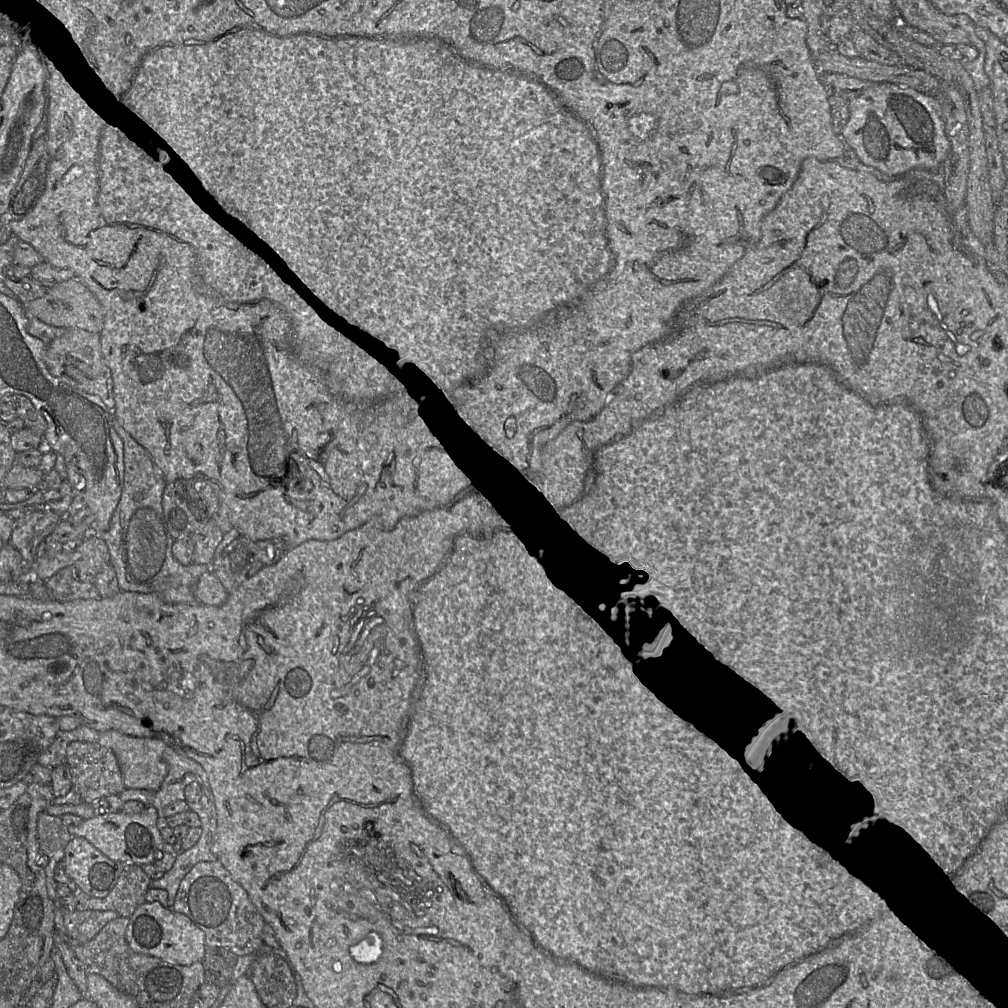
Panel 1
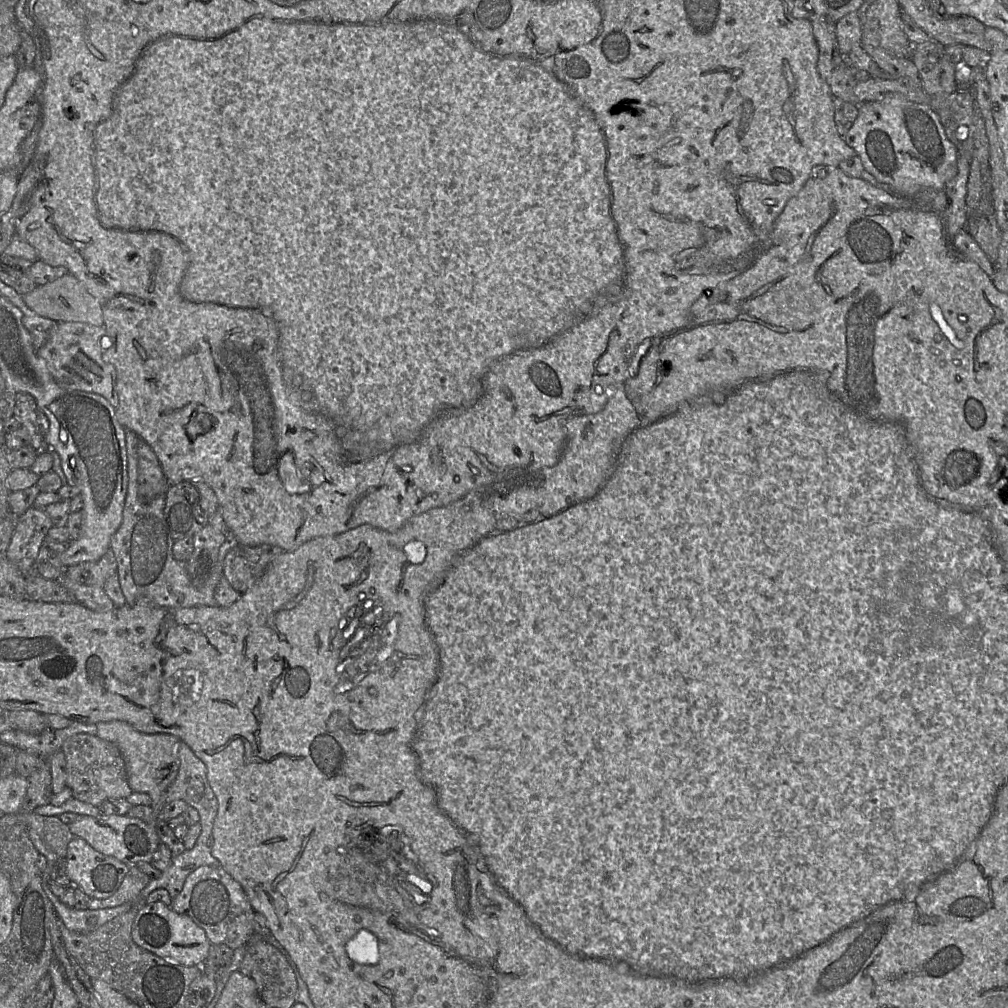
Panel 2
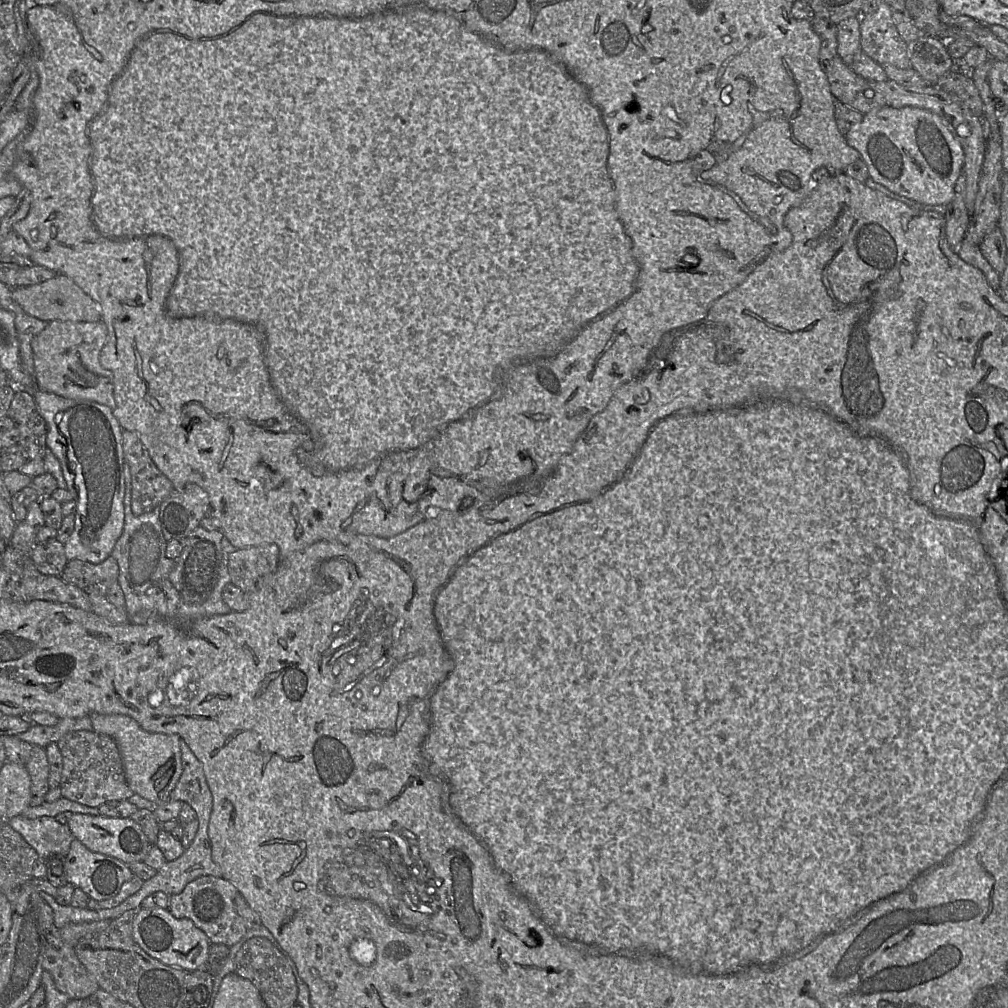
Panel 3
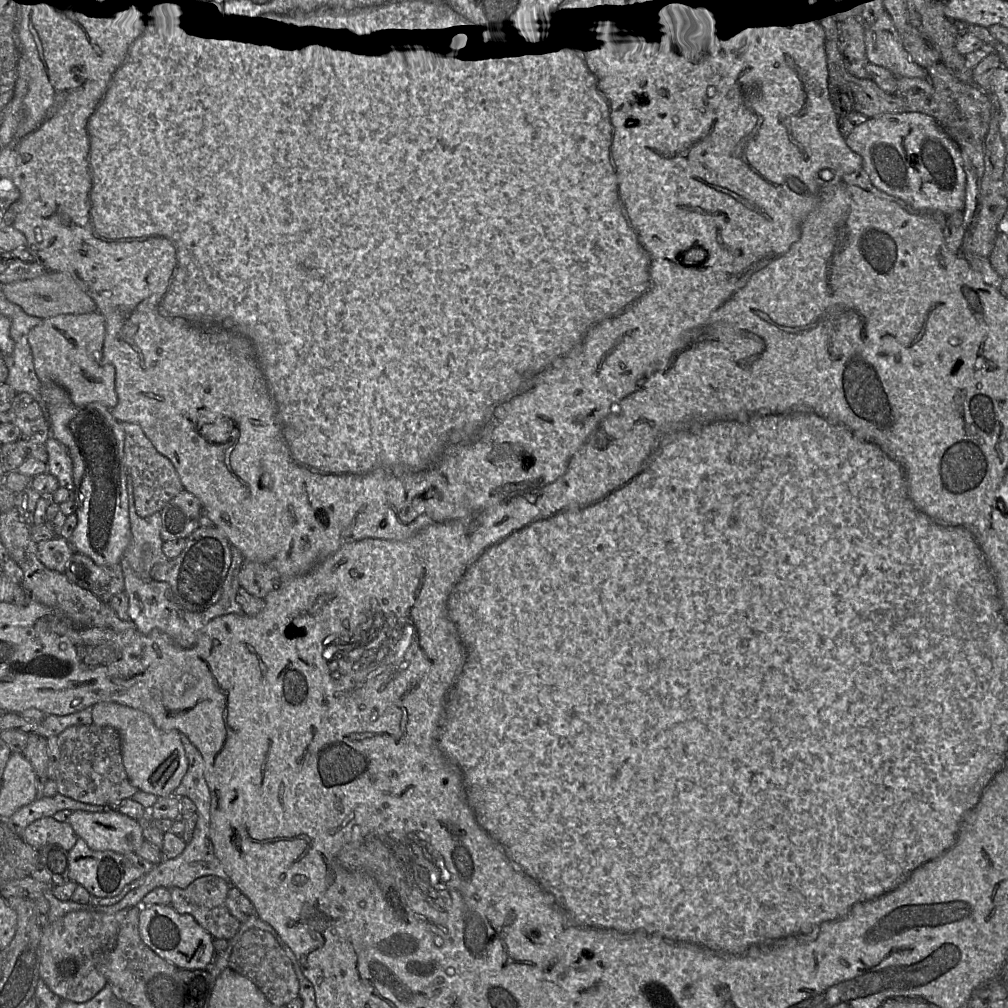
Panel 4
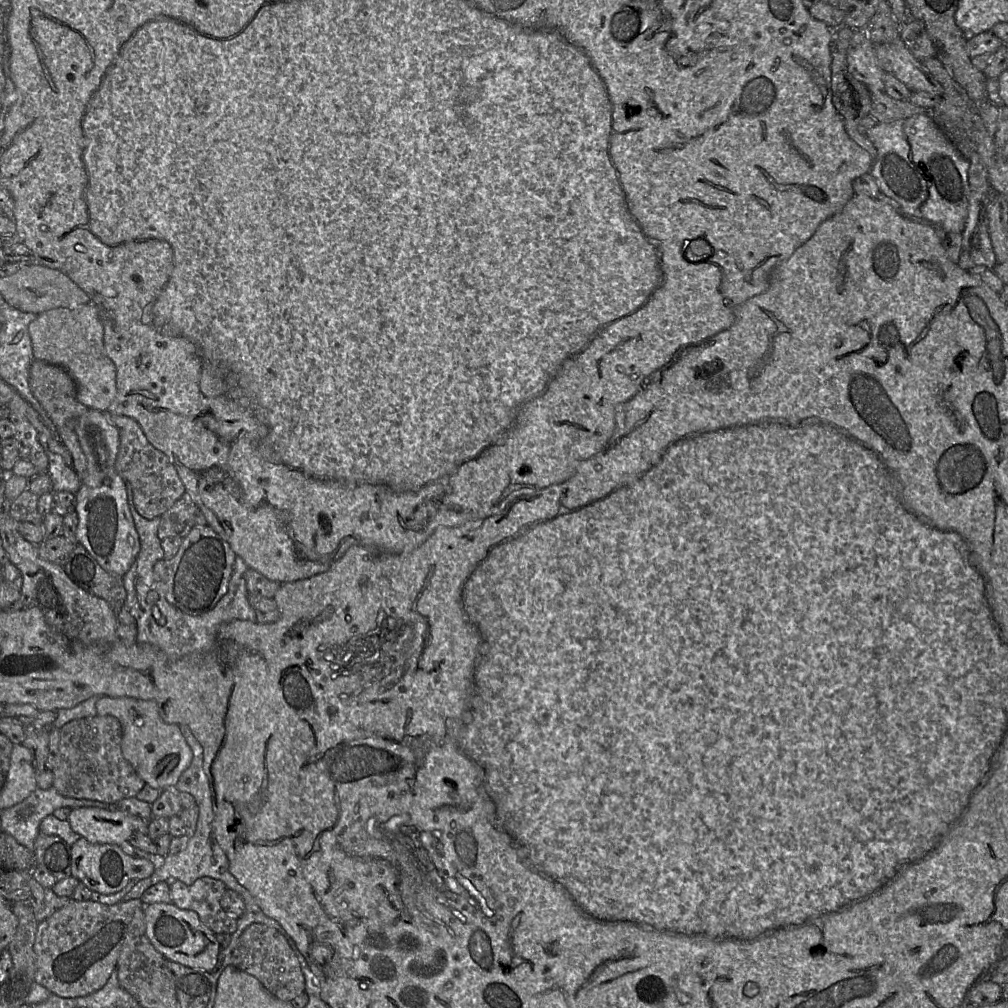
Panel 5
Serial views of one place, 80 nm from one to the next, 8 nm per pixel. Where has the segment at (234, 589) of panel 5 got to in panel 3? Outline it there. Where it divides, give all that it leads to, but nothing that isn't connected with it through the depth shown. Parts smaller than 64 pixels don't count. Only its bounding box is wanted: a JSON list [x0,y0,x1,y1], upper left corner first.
[111,461,232,624]

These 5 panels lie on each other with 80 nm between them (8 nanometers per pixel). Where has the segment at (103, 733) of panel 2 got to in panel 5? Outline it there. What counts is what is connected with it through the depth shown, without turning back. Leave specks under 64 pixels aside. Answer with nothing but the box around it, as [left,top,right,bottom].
[96,696,192,789]

